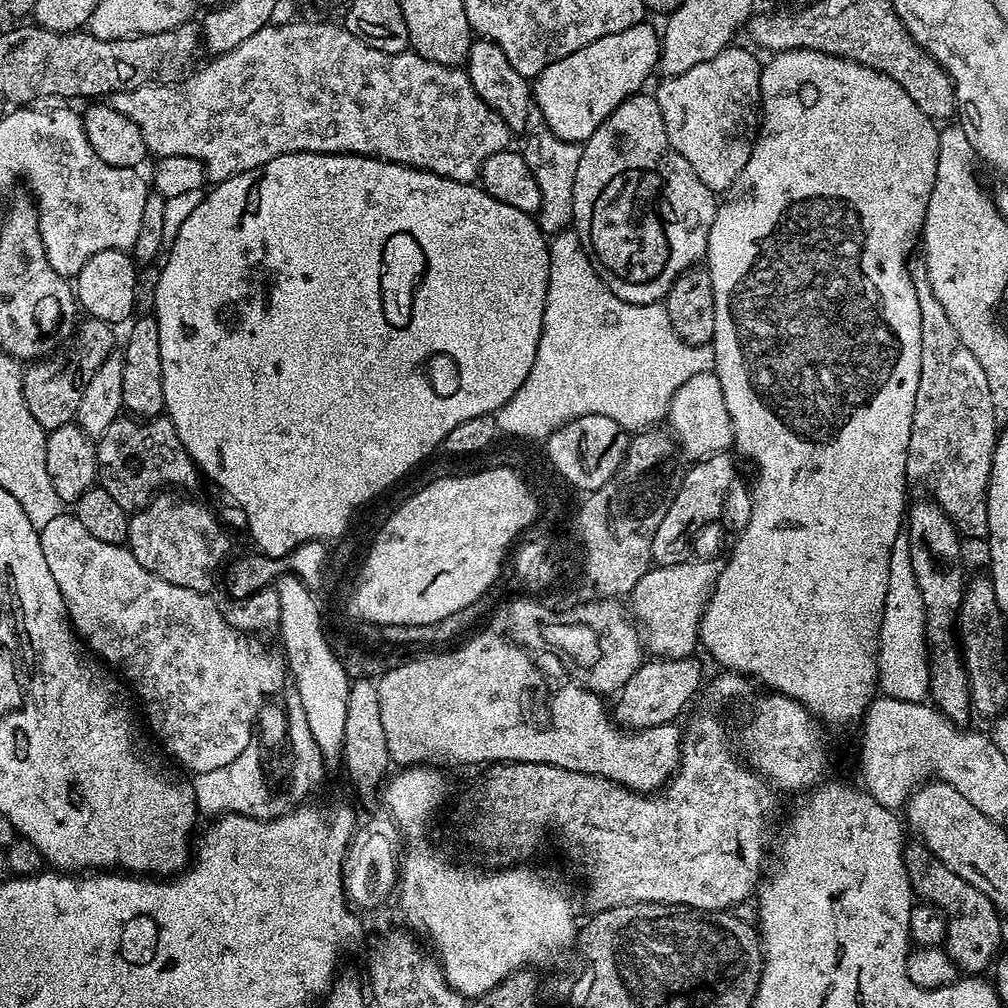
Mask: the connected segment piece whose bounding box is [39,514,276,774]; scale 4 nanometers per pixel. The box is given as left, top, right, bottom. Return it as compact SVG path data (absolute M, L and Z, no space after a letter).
M75 514L53 518L39 533L46 566L50 566L50 574L54 574L58 590L62 590L68 618L77 636L127 681L138 700L140 695L148 715L147 727L156 731L169 752L167 755L173 761L176 759L181 769L189 768L192 774L230 766L246 746L254 743L252 727L260 716L264 684L271 682L275 662L268 656L259 656L248 645L249 637L226 622L221 605L216 605L211 595L174 586L150 574L127 546L94 538Z

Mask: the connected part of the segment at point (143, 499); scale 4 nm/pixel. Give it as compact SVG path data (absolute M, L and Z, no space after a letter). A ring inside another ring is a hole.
M122 414L114 422L110 422L110 426L106 426L106 434L102 434L95 441L96 445L96 479L99 487L106 490L106 494L111 494L114 502L118 502L118 506L122 506L122 510L134 513L147 506L148 501L152 499L157 490L188 490L184 488L192 488L196 484L196 476L198 477L198 469L196 463L190 458L190 454L182 446L182 438L178 438L178 430L174 430L174 422L168 420L167 415L161 414L151 418L133 418L131 415Z

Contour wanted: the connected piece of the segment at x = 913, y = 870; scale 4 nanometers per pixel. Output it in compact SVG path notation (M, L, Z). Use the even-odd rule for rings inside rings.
M919 842L910 843L903 849L904 865L912 883L913 893L921 901L935 906L947 917L947 932L942 945L949 959L964 974L980 974L984 967L993 963L1000 944L1001 913L974 886L970 886L954 870L943 864L938 857ZM993 955L993 956L992 956Z

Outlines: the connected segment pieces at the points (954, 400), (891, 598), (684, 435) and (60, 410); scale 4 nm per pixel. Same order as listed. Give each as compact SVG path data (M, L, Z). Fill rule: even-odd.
M918 274L913 277L915 293L918 295L918 308L921 317L921 355L919 358L919 378L918 391L915 394L914 417L911 419L910 446L907 448L907 474L906 478L918 484L925 492L923 492L933 503L943 509L945 513L951 516L958 516L968 511L975 503L976 505L983 499L987 493L989 474L993 466L993 450L996 449L996 437L998 435L998 417L996 407L993 402L993 395L990 394L990 384L986 379L986 372L978 363L978 358L966 346L962 345L961 339L954 331L954 326L950 325L950 318L942 309L942 304L938 302L933 294L933 288L929 284L927 275Z
M902 534L890 550L890 574L886 578L886 602L882 610L878 688L883 695L915 704L921 703L929 695L925 630L922 590L918 590L918 582L914 579L914 566L910 566L907 535Z
M715 371L694 374L694 378L682 382L682 386L678 386L678 390L672 395L671 402L668 403L666 424L669 424L667 427L670 429L679 451L681 453L685 452L690 458L689 461L704 460L708 456L713 456L716 452L723 452L733 447L732 419L726 411L726 398L722 398L722 382L718 382Z
M85 319L77 327L70 343L35 362L29 363L23 369L24 397L26 406L30 406L30 414L45 430L58 426L66 426L76 419L78 402L82 402L82 390L86 390L90 378L98 371L98 366L113 355L116 336L113 325L106 320Z

